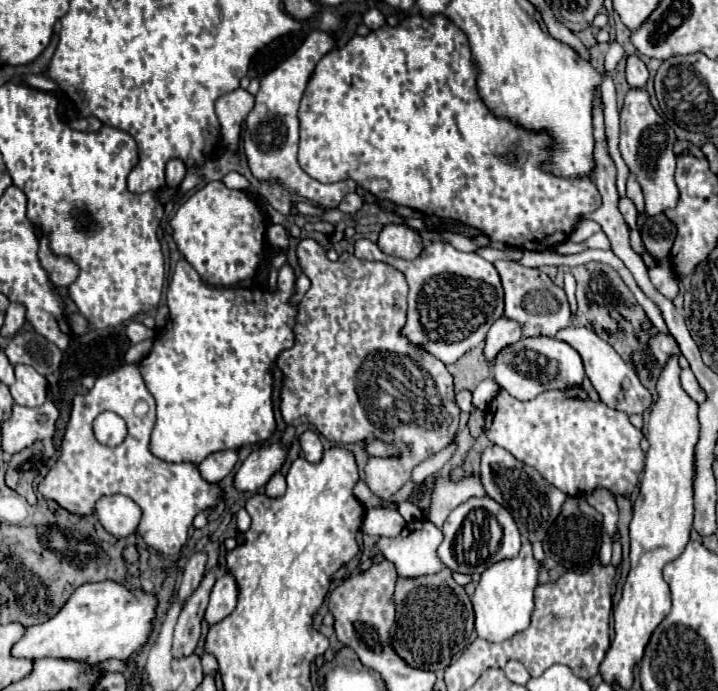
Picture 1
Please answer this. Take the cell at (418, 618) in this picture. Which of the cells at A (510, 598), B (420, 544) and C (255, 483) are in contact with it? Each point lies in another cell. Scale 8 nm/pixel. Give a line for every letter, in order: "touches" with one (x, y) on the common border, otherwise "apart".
A: touches (473, 614)
B: touches (419, 575)
C: apart

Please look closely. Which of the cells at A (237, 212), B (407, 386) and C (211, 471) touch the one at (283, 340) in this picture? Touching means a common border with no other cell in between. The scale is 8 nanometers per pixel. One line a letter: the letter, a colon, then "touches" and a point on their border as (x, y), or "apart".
A: touches (202, 280)
B: touches (293, 336)
C: touches (216, 451)

